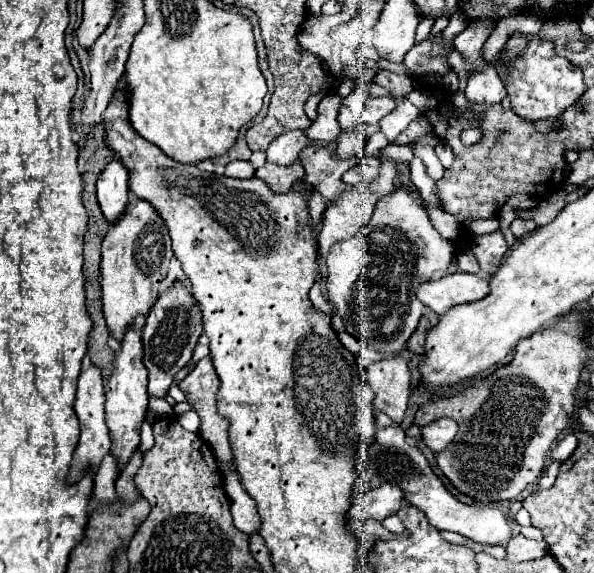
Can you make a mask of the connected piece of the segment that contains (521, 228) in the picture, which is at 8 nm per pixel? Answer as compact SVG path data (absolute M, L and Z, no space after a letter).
M515 219L515 221L511 223L511 231L513 231L513 235L515 235L515 237L523 237L525 233L533 231L535 227L537 227L535 223L525 223L523 219Z

